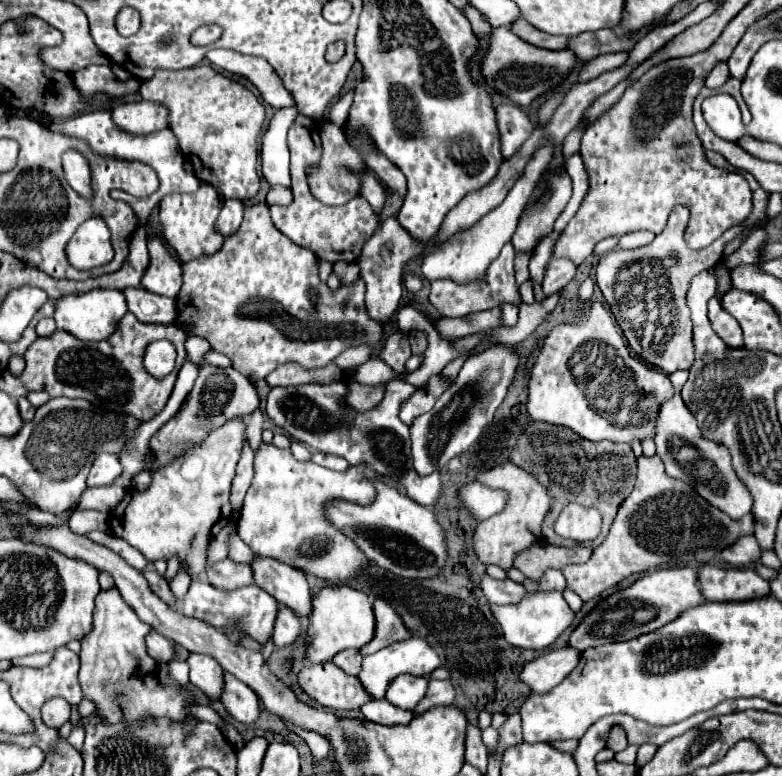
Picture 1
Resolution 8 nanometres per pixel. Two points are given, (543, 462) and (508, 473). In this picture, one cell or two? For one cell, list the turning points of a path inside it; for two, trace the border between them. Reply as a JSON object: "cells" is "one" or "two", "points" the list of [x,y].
{"cells":"two","points":[[511,462],[534,475],[551,495],[551,509],[543,524],[545,542]]}

